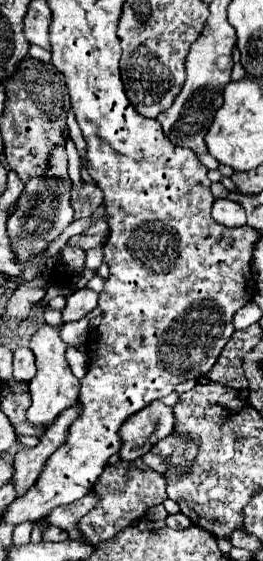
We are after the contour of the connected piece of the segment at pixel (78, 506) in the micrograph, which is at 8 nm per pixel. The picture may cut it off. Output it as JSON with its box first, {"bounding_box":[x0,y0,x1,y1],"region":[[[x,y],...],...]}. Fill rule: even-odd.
{"bounding_box":[46,492,98,540],"region":[[[88,492],[86,496],[82,496],[82,500],[76,500],[74,504],[66,504],[66,506],[58,506],[50,512],[50,516],[46,518],[52,526],[60,526],[68,532],[70,540],[82,540],[82,532],[78,530],[78,522],[84,514],[88,514],[96,504],[98,504],[98,496],[94,492]]]}

